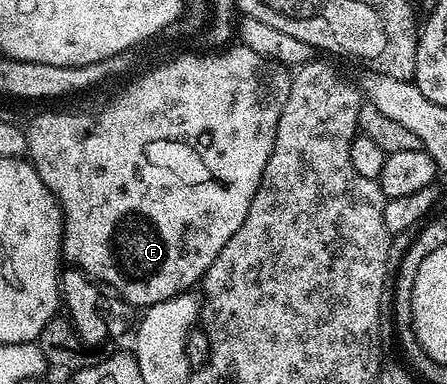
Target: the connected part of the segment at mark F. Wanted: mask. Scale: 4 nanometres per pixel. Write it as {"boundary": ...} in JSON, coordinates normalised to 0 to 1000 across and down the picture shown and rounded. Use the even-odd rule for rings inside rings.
{"boundary":[[[517,117],[463,143],[400,143],[358,174],[302,206],[233,289],[204,299],[148,299],[141,289],[105,289],[69,323],[58,323],[60,388],[67,422],[96,479],[123,508],[141,549],[141,659],[179,706],[206,729],[233,727],[260,771],[293,792],[302,805],[327,805],[351,786],[387,776],[400,760],[425,760],[452,729],[454,714],[477,690],[485,659],[503,648],[503,628],[539,596],[548,555],[579,490],[602,398],[620,346],[620,315],[638,273],[638,253],[651,229],[644,188],[622,164],[600,161],[566,128],[541,117]]]}

